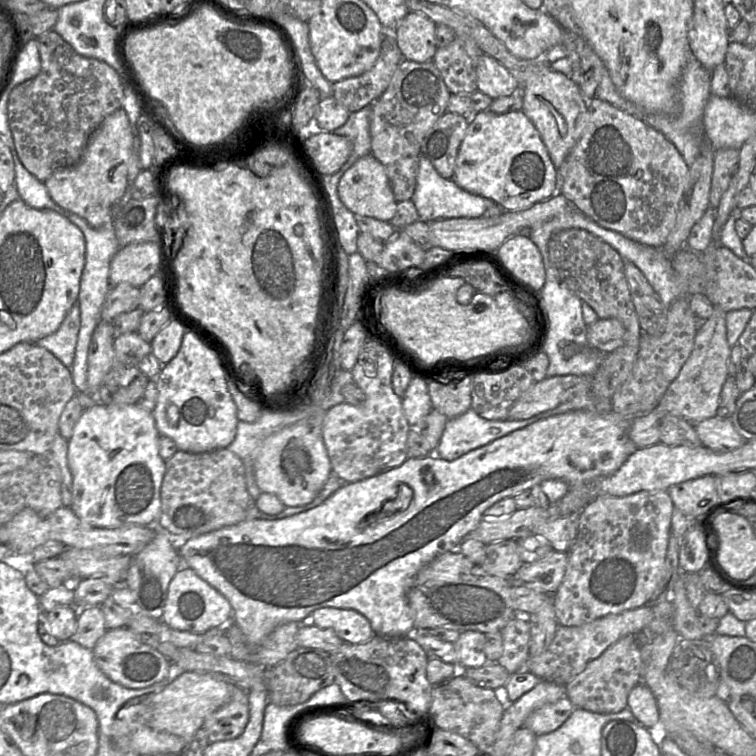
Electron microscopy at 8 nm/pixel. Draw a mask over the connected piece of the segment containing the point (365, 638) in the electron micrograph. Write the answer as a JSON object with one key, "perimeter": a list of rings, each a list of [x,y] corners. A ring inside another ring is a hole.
{"perimeter":[[[324,607],[311,613],[313,624],[334,631],[344,643],[366,643],[376,634],[369,620],[353,609]]]}

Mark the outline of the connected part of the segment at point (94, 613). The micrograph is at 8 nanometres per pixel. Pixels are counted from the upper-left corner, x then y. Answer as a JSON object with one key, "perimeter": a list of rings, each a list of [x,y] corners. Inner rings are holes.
{"perimeter":[[[89,606],[78,610],[77,629],[72,638],[78,644],[92,650],[106,631],[101,606]]]}

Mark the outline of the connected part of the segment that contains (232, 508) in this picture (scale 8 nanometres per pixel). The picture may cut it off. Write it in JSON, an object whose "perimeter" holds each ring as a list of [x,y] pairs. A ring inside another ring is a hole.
{"perimeter":[[[227,448],[202,453],[178,450],[165,461],[165,474],[161,489],[161,510],[157,525],[167,533],[175,534],[172,545],[178,550],[182,542],[242,521],[259,518],[259,509],[246,486],[245,468],[242,460]]]}

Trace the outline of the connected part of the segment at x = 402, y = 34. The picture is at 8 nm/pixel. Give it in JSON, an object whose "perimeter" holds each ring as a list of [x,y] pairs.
{"perimeter":[[[408,12],[395,34],[403,59],[417,63],[433,61],[437,51],[436,24],[426,15]]]}

